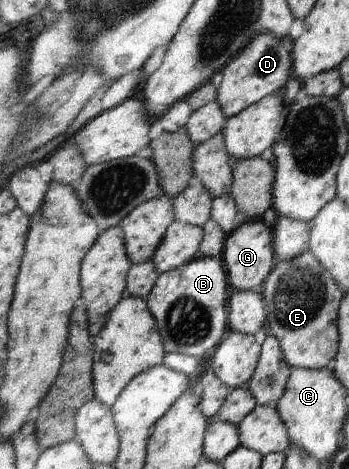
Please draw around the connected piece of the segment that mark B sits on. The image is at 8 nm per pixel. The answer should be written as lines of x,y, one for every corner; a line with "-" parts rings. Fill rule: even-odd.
200,256
190,263
172,271
160,274
154,288
146,299
150,312
157,320
159,332
165,341
166,357
164,365
178,373
184,373
191,380
200,371
201,358
215,351
224,340
224,333
228,327
228,273
224,265
214,257

